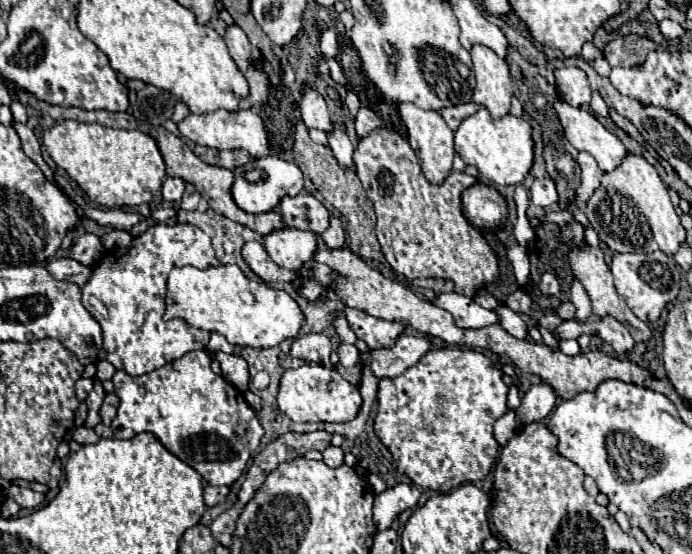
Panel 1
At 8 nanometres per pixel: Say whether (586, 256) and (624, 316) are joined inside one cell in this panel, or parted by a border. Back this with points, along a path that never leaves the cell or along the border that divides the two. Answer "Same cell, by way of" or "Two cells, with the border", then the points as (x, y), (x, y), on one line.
Same cell, by way of (603, 288)

